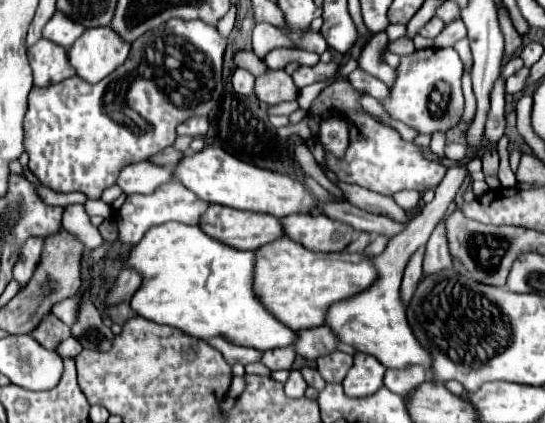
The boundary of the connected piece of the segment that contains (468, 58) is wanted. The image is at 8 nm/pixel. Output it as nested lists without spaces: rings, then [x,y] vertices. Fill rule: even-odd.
[[[460,40],[458,43],[454,43],[454,49],[458,51],[460,58],[464,61],[464,71],[471,70],[473,65],[473,57],[469,40]]]

